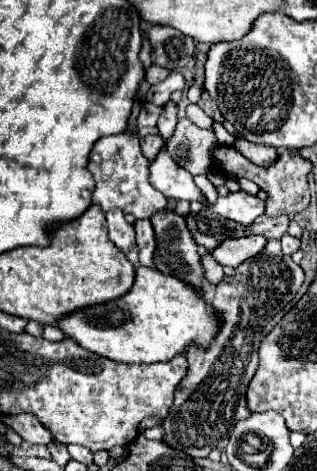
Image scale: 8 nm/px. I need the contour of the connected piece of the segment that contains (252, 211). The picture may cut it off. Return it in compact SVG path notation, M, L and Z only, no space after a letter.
M237 190L237 192L231 192L223 198L219 198L211 206L211 210L227 220L249 226L249 224L253 224L255 218L259 218L265 212L265 202L259 200L257 196L251 196L243 190Z

